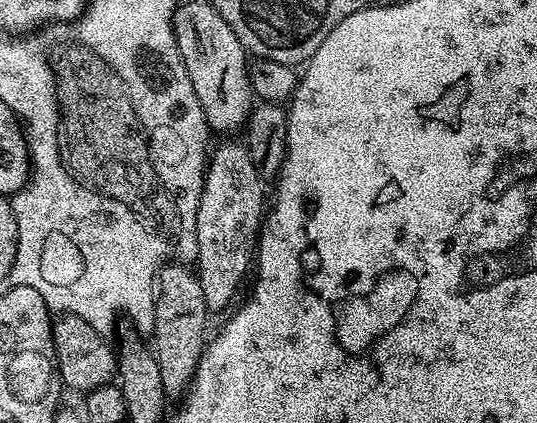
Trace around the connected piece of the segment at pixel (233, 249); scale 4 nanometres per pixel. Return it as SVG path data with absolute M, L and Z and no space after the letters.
M241 141L224 142L211 151L196 216L196 277L209 311L220 310L229 304L249 264L251 267L264 218L262 186L250 151Z

